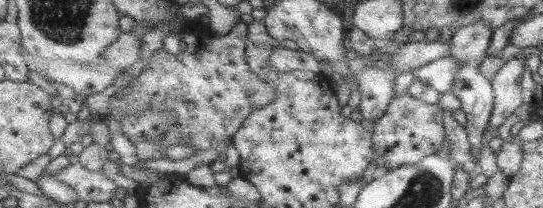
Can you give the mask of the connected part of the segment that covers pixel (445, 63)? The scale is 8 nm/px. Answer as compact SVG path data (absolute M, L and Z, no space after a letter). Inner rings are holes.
M447 56L417 68L414 71L414 76L419 81L436 89L439 93L447 93L459 68L461 68L459 63L453 57Z

